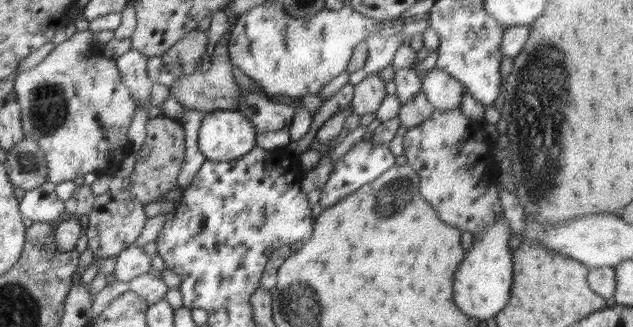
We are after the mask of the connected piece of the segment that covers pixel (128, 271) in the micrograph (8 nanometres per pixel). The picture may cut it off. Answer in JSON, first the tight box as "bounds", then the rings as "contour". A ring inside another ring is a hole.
{"bounds":[112,244,152,282],"contour":[[[137,244],[130,245],[114,258],[116,264],[112,275],[116,277],[115,280],[122,280],[122,282],[148,274],[152,268],[151,256]]]}

